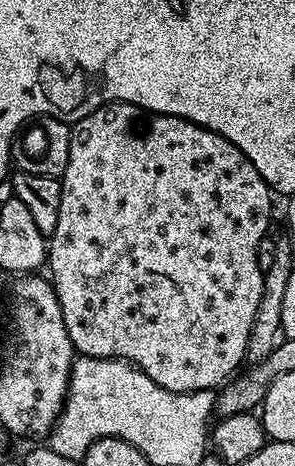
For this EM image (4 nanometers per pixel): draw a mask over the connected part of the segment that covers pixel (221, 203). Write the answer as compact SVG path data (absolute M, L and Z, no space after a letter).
M108 103L71 126L68 169L64 169L61 181L60 221L56 221L54 234L48 239L48 275L60 301L60 313L64 313L64 325L75 352L93 359L125 359L152 377L156 385L176 393L221 388L247 358L249 333L261 299L263 273L257 265L257 246L269 232L266 230L270 227L272 192L260 173L256 173L252 161L248 161L232 141L186 119L146 111L131 103Z

